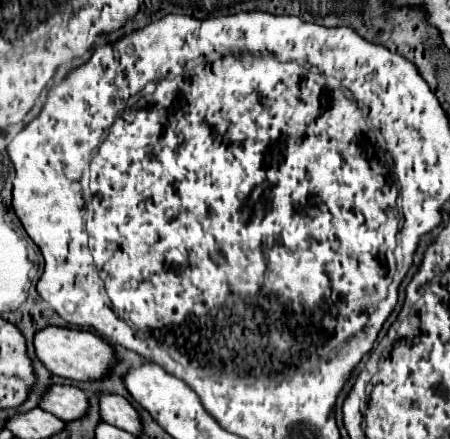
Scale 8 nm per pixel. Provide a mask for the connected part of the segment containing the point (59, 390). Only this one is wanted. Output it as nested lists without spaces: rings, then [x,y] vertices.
[[[52,385],[40,407],[62,421],[76,421],[88,413],[88,395],[78,387]]]

